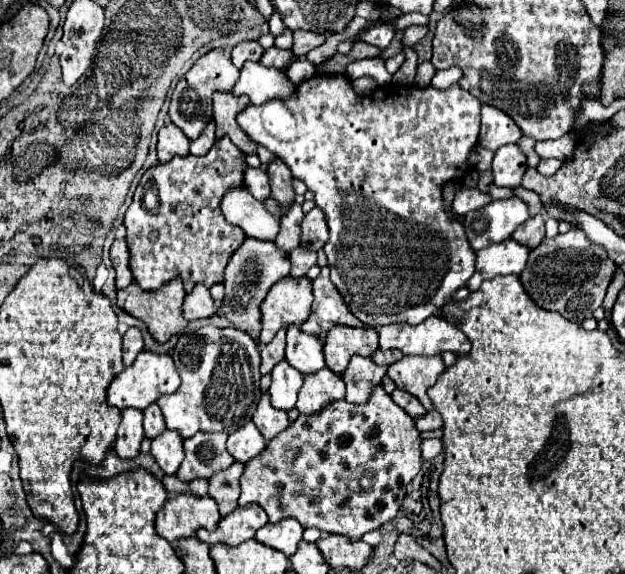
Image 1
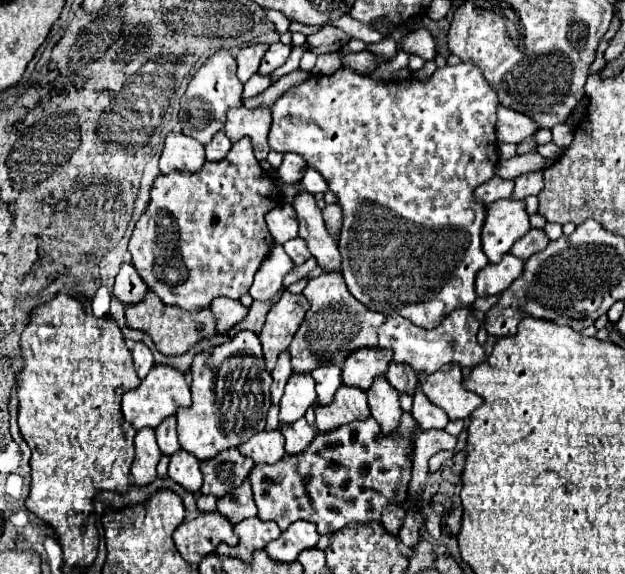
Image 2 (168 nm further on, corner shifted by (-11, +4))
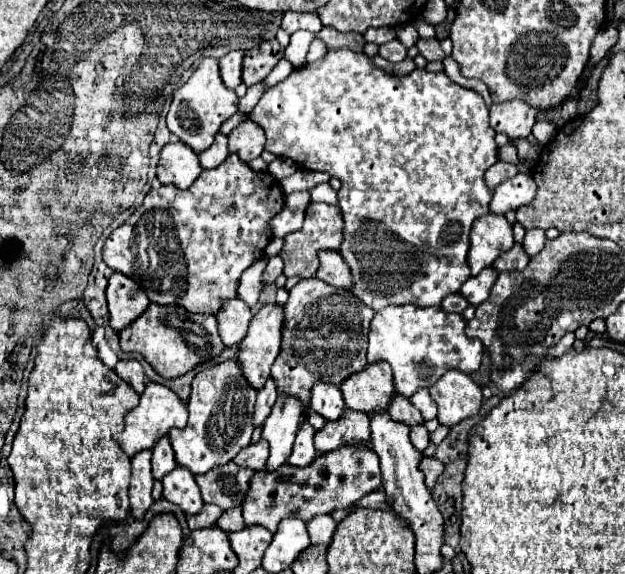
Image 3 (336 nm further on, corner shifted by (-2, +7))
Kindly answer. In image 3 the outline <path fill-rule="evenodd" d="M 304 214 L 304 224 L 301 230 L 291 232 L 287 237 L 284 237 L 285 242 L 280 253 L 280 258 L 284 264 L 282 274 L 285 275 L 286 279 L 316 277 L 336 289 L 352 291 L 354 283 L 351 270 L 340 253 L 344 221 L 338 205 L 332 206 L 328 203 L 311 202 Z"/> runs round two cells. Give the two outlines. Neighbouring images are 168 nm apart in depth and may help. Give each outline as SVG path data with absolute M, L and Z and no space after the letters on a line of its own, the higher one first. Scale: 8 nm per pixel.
M311 202L304 211L305 218L301 230L291 232L284 237L283 250L280 258L283 260L283 273L286 279L299 277L299 279L309 279L316 277L319 269L318 254L322 251L340 252L343 241L344 221L341 210L337 206L328 203Z
M324 250L318 254L319 269L316 278L320 278L336 289L352 291L354 289L353 277L348 263L340 252Z

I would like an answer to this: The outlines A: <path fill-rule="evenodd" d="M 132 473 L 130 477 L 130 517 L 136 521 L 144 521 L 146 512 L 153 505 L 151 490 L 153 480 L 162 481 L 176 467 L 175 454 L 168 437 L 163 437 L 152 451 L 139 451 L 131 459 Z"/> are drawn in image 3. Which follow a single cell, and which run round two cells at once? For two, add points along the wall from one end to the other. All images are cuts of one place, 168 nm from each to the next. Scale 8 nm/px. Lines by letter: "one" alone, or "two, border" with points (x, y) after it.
A: two, border (152, 451), (151, 475), (154, 478)

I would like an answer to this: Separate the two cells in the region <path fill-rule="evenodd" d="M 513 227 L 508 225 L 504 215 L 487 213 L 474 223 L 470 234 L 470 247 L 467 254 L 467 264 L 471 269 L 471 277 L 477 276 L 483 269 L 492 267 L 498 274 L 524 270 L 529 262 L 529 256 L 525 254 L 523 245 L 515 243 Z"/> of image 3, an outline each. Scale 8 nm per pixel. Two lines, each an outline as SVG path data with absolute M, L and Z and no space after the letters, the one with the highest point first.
M487 213L478 218L470 234L467 254L471 277L479 275L487 267L492 267L495 260L510 250L516 244L513 236L513 227L508 225L504 215Z
M514 244L514 246L506 253L502 254L502 257L493 262L492 268L498 273L512 272L514 270L524 270L529 262L529 256L525 254L523 245Z

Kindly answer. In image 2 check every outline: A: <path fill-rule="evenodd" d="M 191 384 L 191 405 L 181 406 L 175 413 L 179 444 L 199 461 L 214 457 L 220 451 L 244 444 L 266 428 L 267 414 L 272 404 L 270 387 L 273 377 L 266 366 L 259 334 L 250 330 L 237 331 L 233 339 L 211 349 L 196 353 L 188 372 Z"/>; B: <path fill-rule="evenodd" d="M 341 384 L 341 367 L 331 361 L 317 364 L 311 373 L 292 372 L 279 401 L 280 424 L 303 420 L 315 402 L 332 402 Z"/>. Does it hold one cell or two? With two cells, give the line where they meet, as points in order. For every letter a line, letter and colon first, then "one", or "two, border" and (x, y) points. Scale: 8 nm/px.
A: one
B: two, border (311, 373), (314, 387), (317, 401)

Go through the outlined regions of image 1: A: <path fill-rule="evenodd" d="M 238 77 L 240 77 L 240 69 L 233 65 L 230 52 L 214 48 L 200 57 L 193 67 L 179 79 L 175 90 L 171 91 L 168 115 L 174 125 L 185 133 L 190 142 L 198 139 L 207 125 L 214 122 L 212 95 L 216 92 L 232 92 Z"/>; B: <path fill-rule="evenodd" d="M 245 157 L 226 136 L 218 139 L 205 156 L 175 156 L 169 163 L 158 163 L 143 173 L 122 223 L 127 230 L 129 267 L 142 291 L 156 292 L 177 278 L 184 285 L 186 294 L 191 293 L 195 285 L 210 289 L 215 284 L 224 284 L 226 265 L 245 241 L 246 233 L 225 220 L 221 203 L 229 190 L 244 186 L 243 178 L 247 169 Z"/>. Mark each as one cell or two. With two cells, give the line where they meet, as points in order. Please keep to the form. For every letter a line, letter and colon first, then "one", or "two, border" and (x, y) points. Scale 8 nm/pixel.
A: one
B: one

